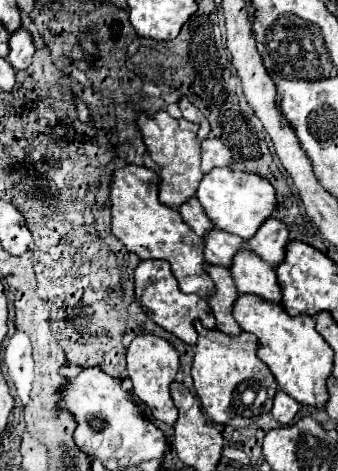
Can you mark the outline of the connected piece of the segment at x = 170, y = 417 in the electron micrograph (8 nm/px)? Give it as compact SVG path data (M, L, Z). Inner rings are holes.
M140 334L128 346L126 360L128 360L128 376L134 384L134 394L142 402L148 404L148 408L152 410L152 416L156 420L162 420L162 422L174 426L174 422L178 418L178 408L174 406L174 402L170 398L170 384L174 382L176 372L180 368L180 354L176 352L176 348L170 342L166 342L164 338L158 338L152 334Z

